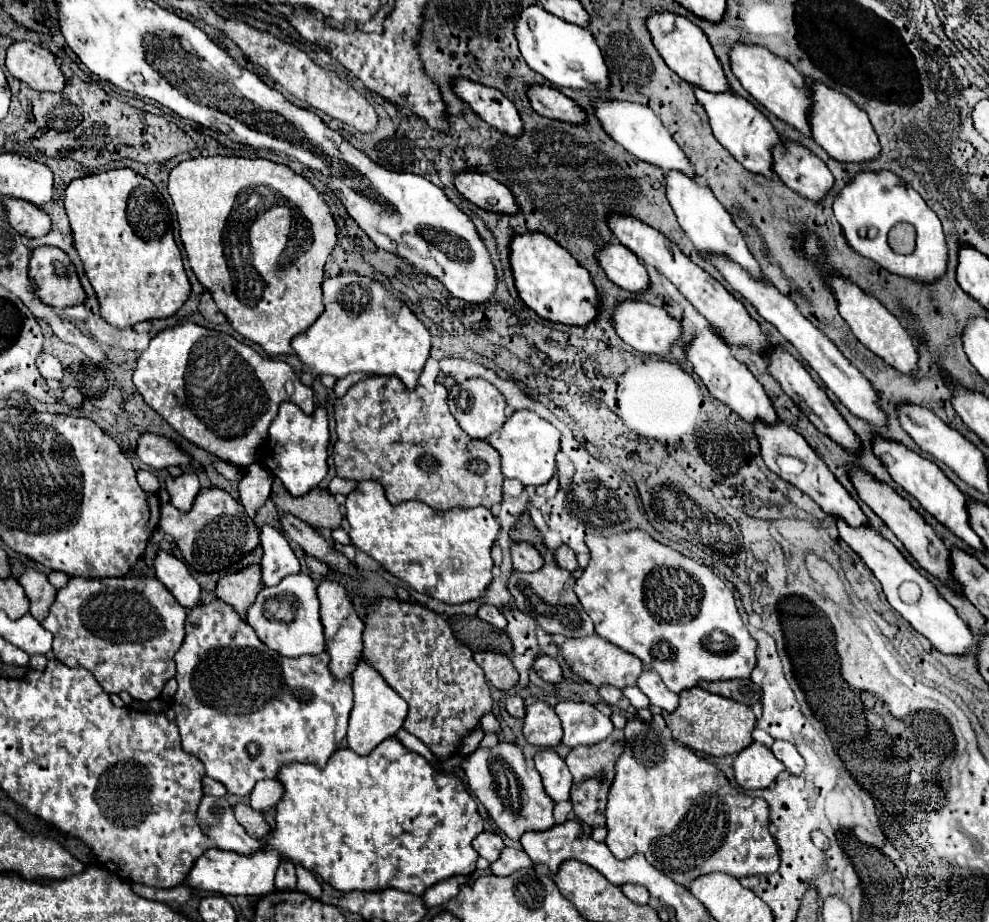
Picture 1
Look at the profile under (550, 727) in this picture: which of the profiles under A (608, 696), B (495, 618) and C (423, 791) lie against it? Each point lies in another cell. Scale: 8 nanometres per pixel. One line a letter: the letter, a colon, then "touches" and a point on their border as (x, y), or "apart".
A: apart
B: apart
C: apart

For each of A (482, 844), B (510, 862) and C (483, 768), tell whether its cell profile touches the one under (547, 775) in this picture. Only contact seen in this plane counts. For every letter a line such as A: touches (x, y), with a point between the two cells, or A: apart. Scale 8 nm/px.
A: apart
B: apart
C: touches (542, 783)

